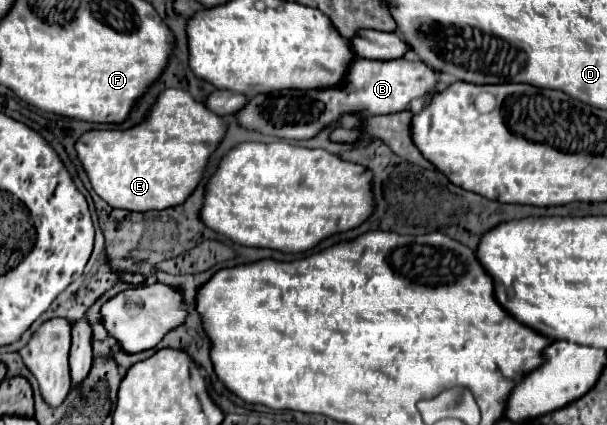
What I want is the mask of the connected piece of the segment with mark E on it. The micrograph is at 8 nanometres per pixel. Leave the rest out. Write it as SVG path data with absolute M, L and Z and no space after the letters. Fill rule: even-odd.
M166 88L156 96L140 124L124 130L88 130L76 140L74 148L94 192L106 204L146 212L182 204L190 196L224 132L226 122L210 114L202 102L196 102L184 90Z

